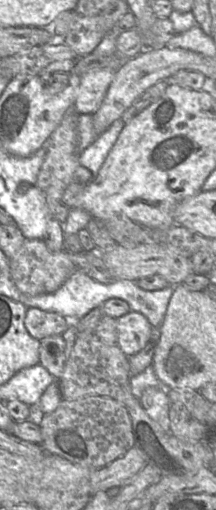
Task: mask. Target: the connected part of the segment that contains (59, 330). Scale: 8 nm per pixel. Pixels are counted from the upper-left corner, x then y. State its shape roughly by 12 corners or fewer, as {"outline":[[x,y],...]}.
{"outline":[[28,308],[24,324],[38,340],[62,335],[64,316]]}

